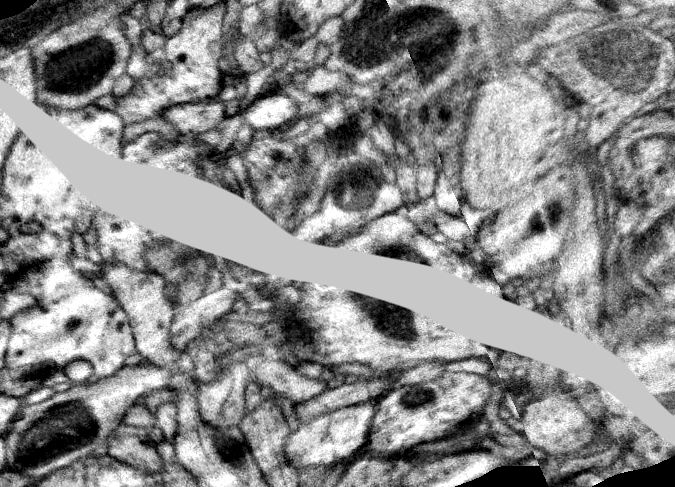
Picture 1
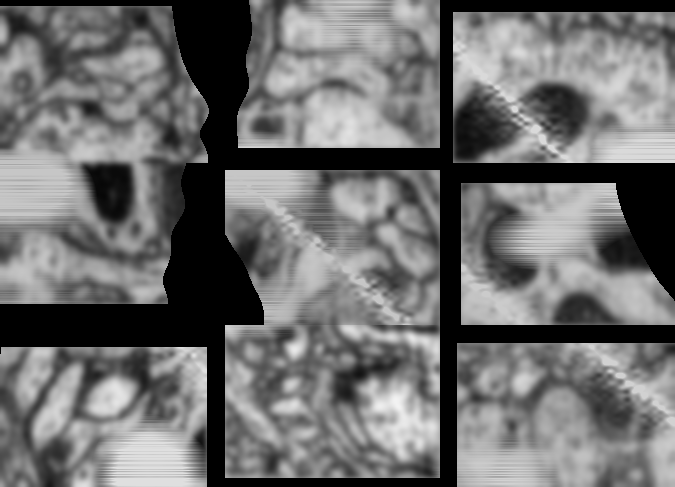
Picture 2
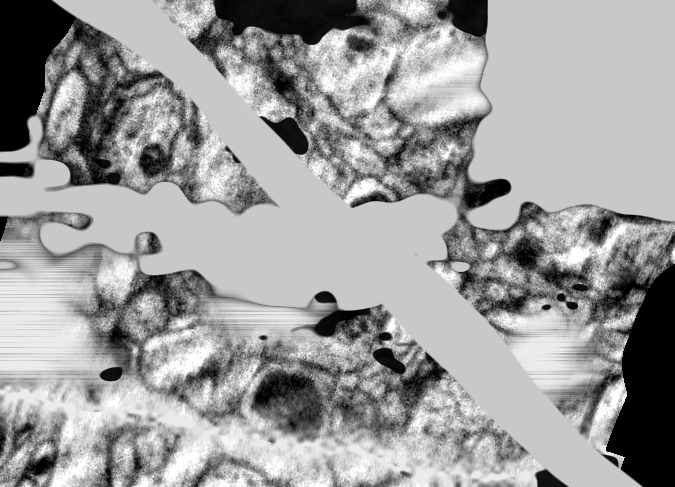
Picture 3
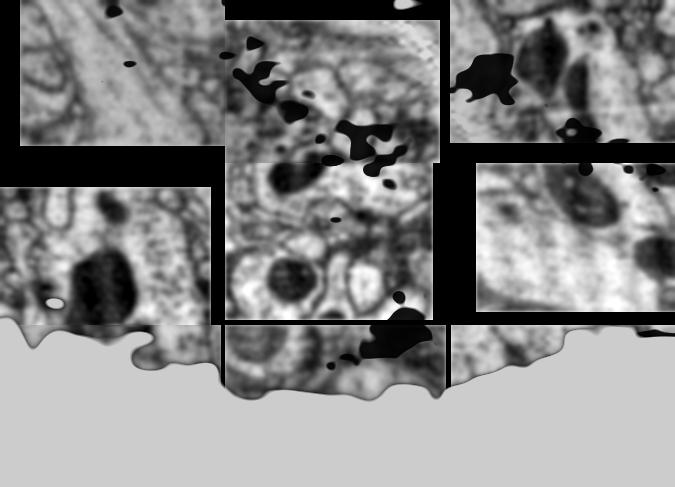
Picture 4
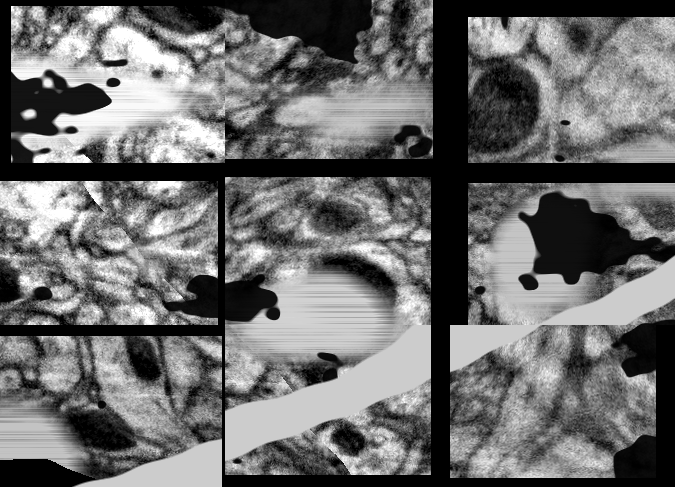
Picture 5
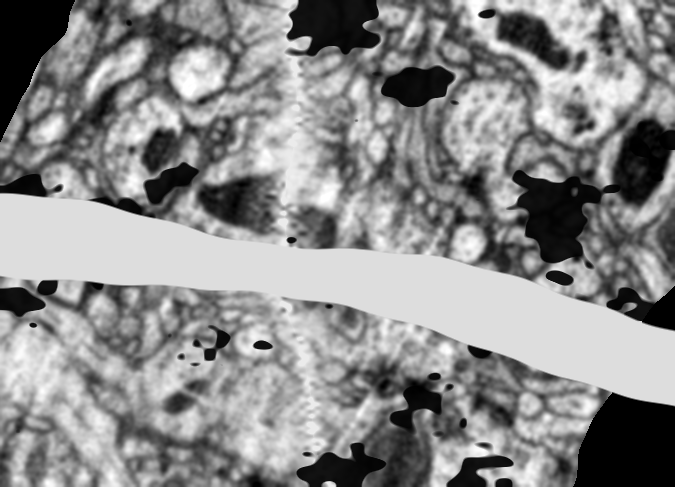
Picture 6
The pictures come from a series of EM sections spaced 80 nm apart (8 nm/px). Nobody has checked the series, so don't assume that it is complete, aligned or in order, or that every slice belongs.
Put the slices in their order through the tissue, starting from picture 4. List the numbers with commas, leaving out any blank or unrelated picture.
4, 2, 6, 5, 1, 3

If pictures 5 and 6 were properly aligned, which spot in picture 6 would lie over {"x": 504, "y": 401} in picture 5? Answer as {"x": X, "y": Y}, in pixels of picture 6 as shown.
{"x": 127, "y": 354}

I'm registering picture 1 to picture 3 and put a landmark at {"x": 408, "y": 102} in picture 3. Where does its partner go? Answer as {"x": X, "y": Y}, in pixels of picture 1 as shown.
{"x": 479, "y": 180}

